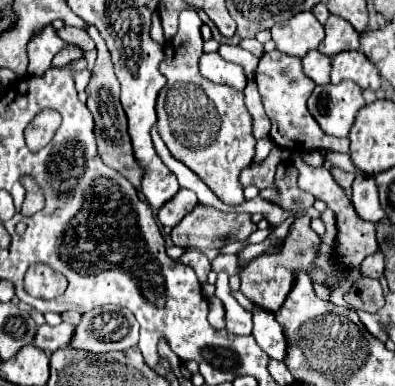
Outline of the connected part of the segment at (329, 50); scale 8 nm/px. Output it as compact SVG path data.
M330 15L324 27L326 27L326 37L318 47L320 53L324 53L328 57L334 57L336 53L358 49L360 33L346 19Z

